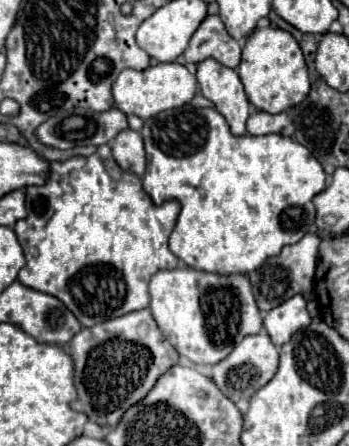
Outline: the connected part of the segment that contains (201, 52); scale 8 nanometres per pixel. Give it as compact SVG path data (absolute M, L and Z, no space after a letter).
M207 16L193 34L183 56L191 64L213 58L227 68L237 68L241 62L241 44L227 34L219 16Z

